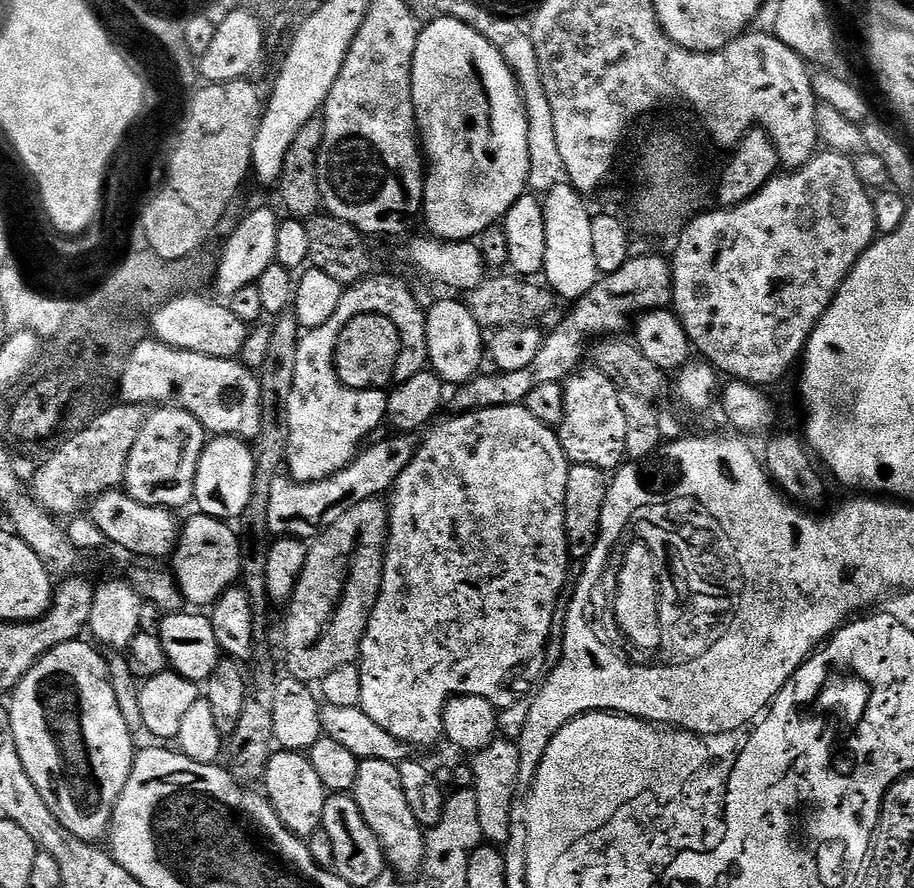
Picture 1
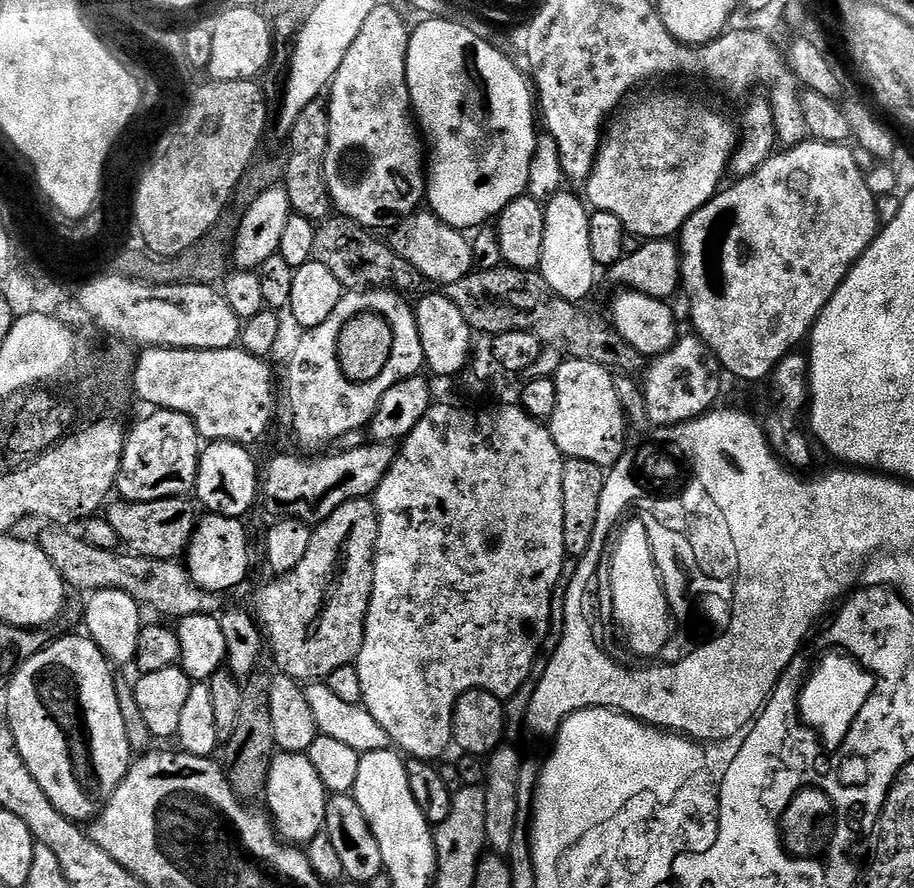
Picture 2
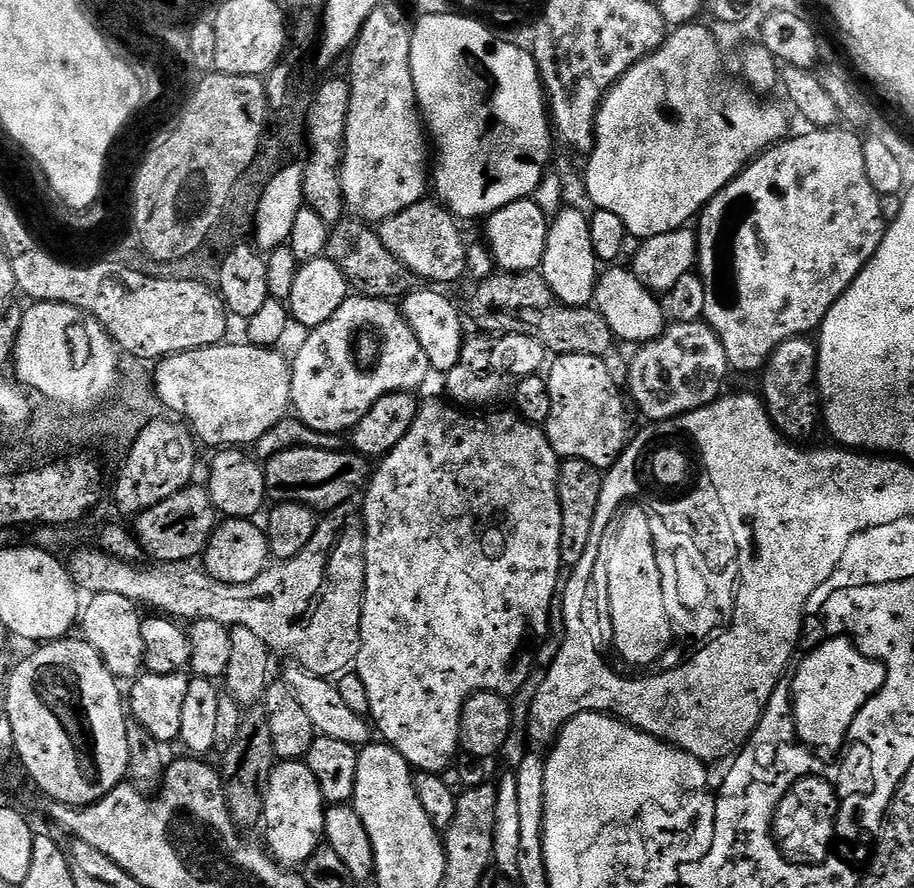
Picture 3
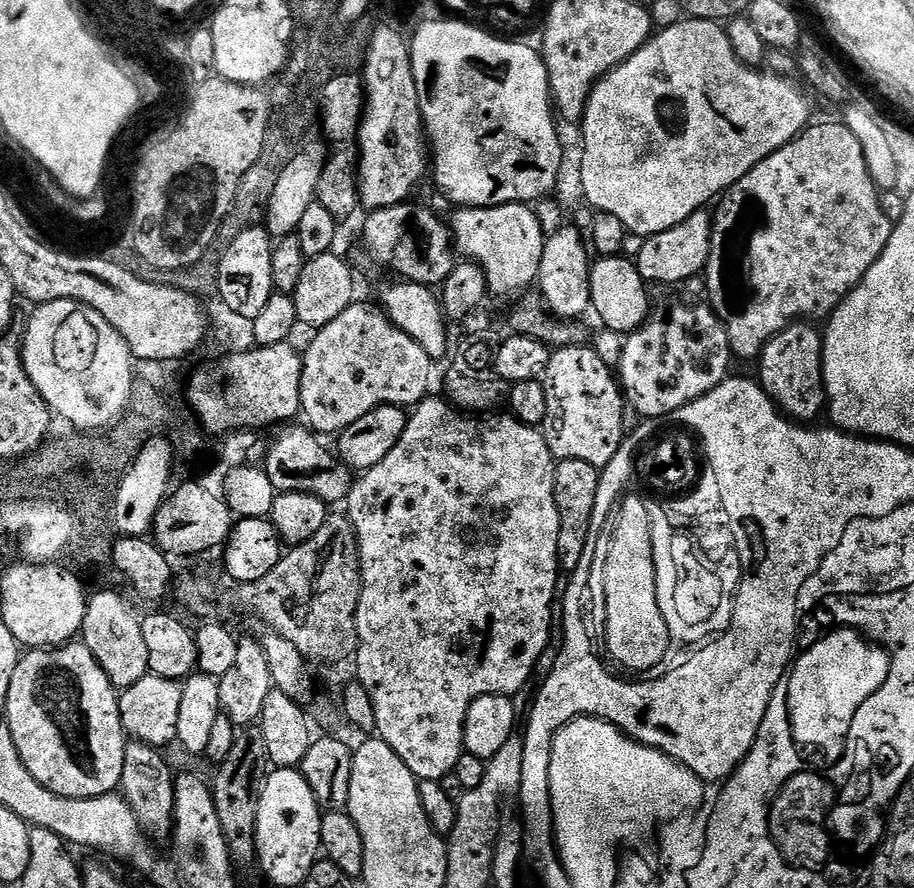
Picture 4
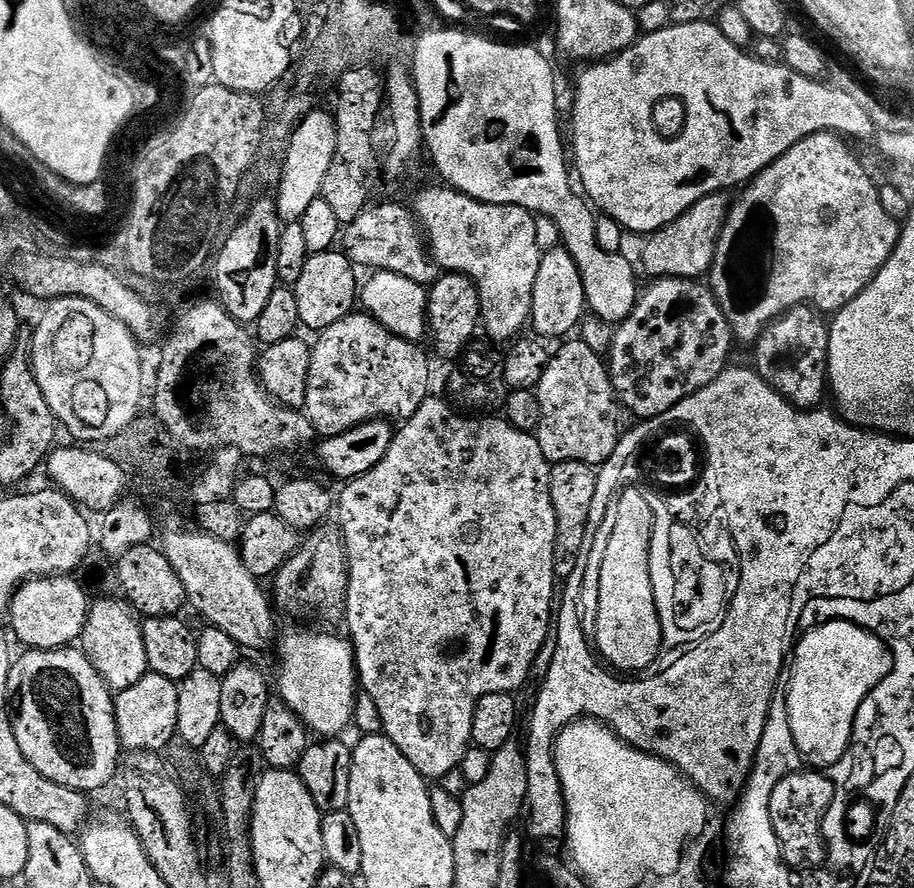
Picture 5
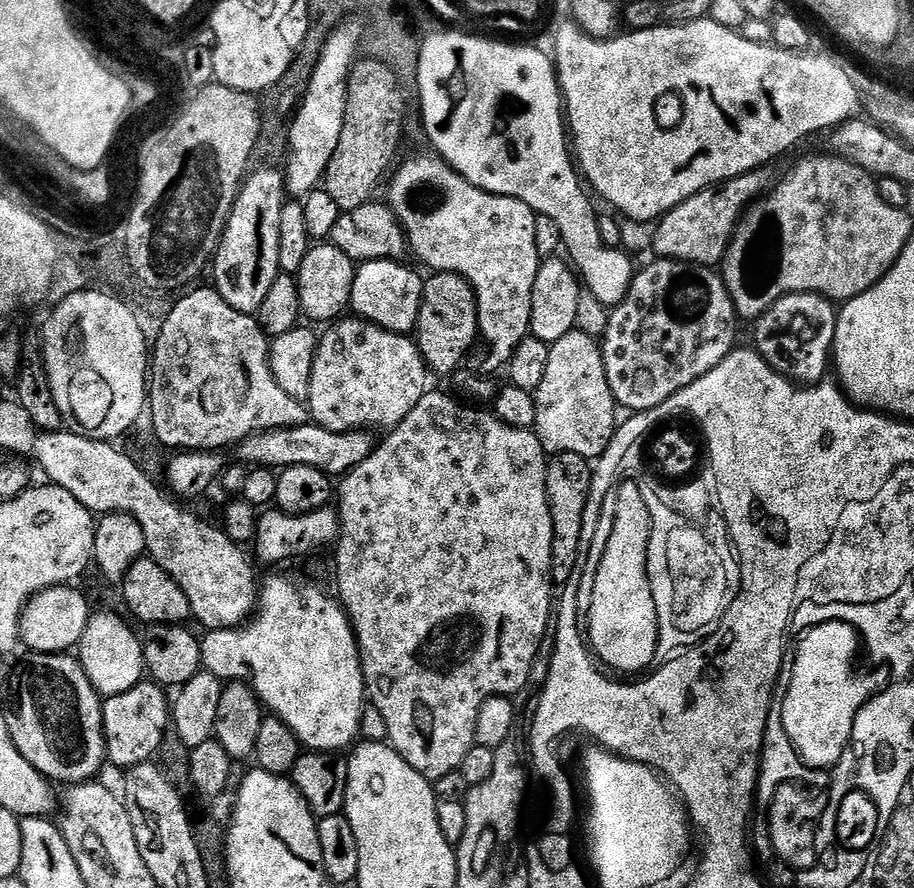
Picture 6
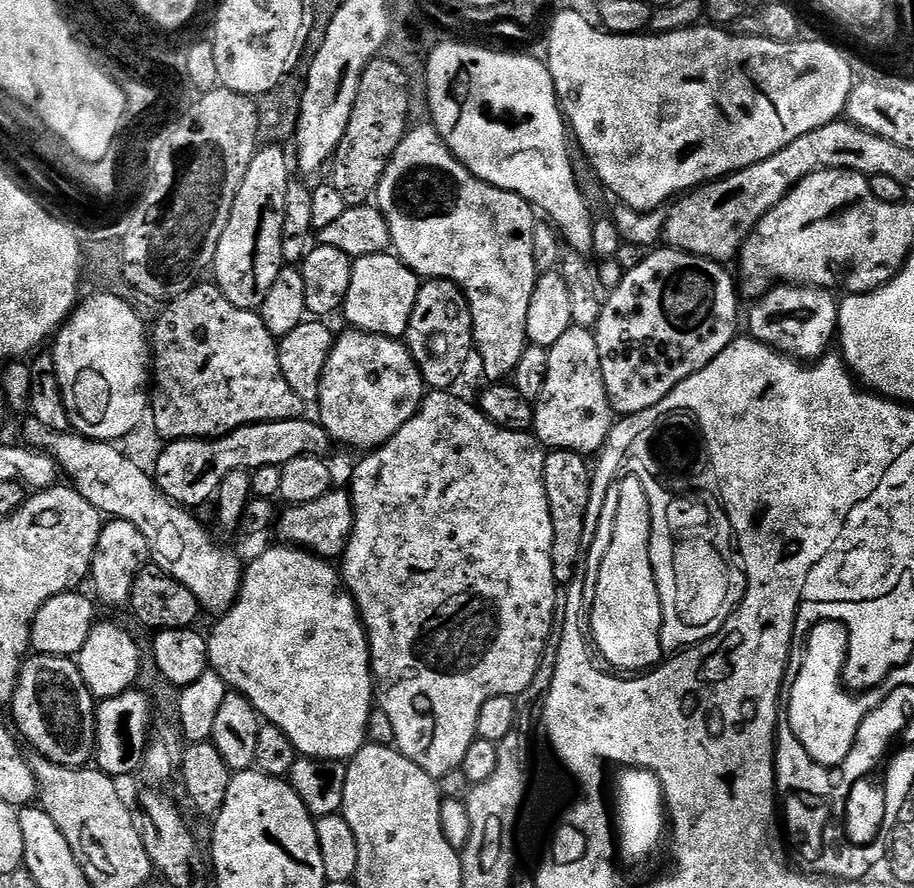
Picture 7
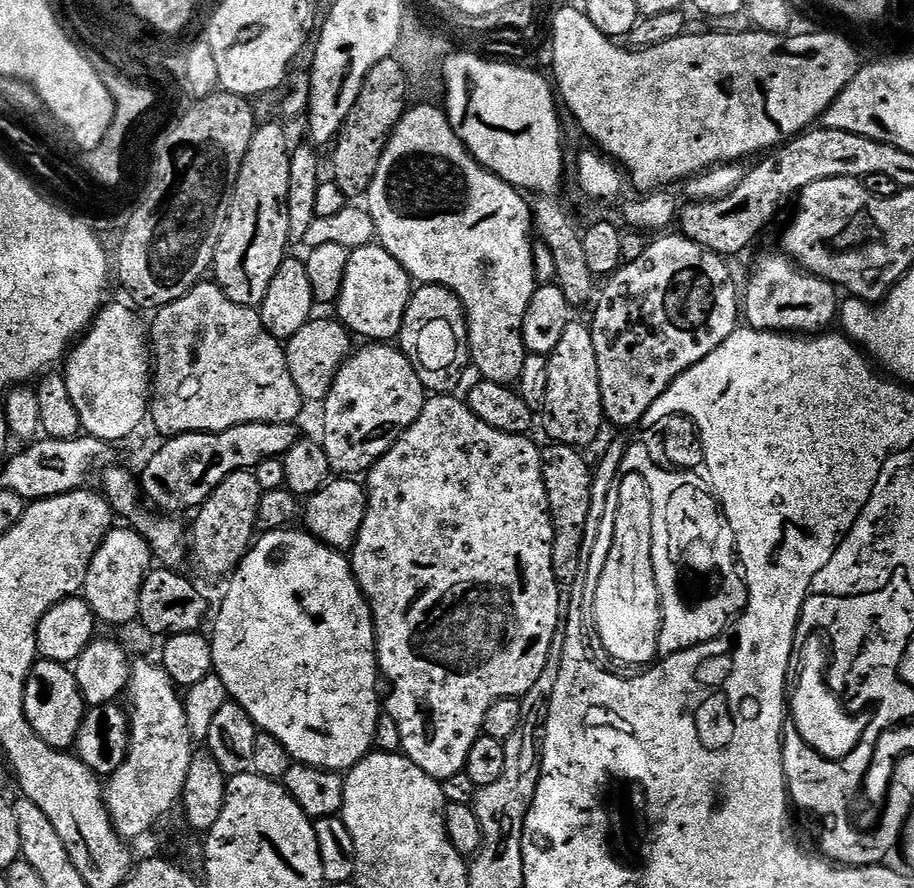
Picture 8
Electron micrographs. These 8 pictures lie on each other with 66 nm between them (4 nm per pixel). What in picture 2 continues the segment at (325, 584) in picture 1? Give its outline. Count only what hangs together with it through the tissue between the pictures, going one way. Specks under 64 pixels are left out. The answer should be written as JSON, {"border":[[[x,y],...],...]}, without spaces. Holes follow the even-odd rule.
{"border":[[[371,499],[351,500],[342,506],[338,506],[338,510],[334,510],[334,514],[330,514],[330,518],[326,518],[320,524],[315,525],[312,537],[310,538],[310,546],[306,546],[306,558],[302,558],[302,562],[298,562],[298,566],[294,566],[294,570],[277,575],[276,580],[272,580],[260,593],[256,596],[256,612],[254,611],[254,619],[260,626],[261,633],[266,641],[270,652],[276,655],[277,669],[282,670],[283,675],[294,678],[301,682],[324,682],[327,681],[330,674],[334,674],[334,670],[338,670],[347,664],[355,664],[358,654],[362,650],[362,642],[364,641],[364,619],[368,613],[368,603],[370,602],[370,594],[374,586],[374,558],[376,557],[376,543],[378,542],[378,518],[376,517],[376,509]]]}

